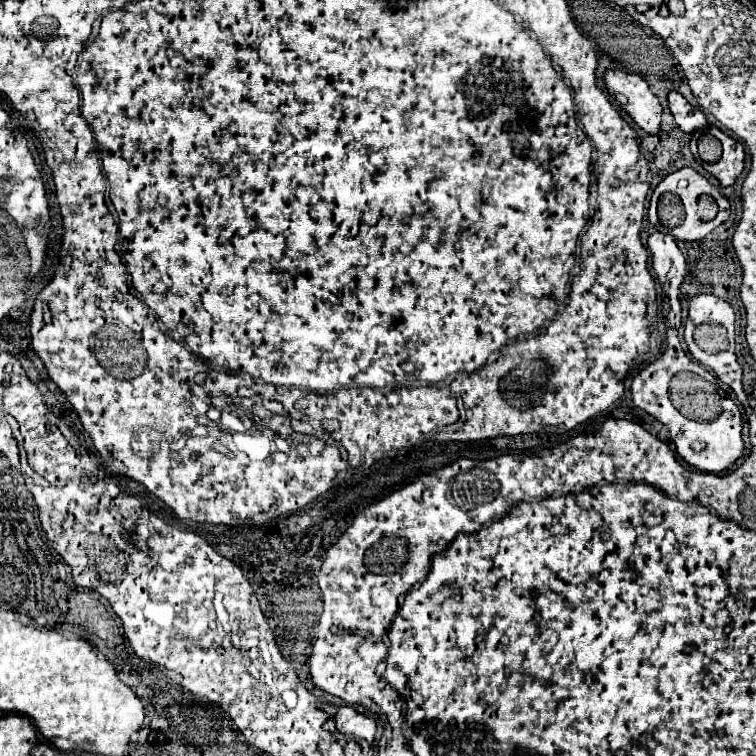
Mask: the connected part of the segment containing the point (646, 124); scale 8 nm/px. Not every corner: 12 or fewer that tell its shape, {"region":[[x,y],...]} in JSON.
{"region":[[604,71],[608,93],[646,133],[656,135],[660,101],[640,75]]}

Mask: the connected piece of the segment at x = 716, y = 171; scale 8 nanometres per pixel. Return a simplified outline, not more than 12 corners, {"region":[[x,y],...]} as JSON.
{"region":[[712,129],[722,143],[722,157],[704,163],[720,181],[734,185],[744,169],[744,147],[738,139]]}

